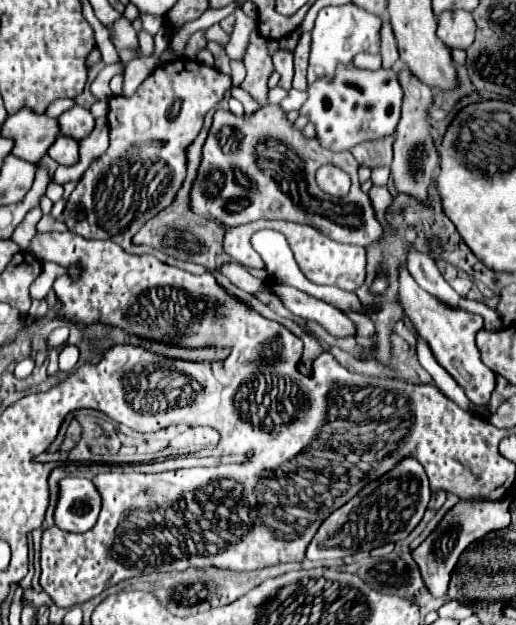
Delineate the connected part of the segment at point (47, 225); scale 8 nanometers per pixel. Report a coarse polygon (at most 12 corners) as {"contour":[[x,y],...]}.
{"contour":[[44,215],[38,233],[68,231],[65,223]]}

